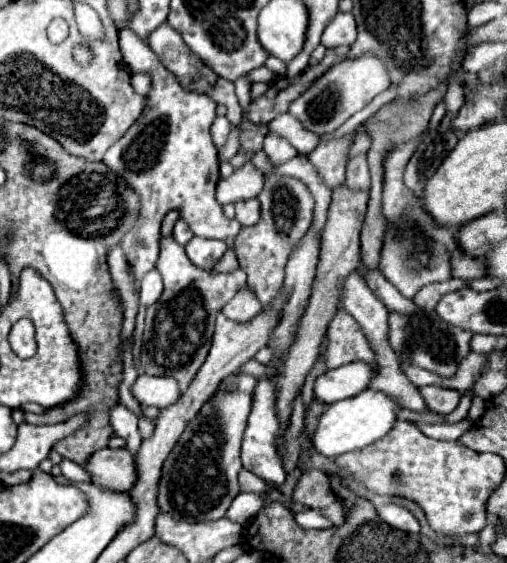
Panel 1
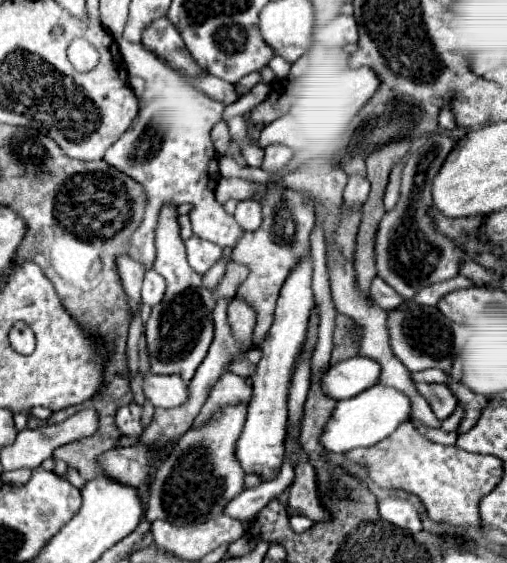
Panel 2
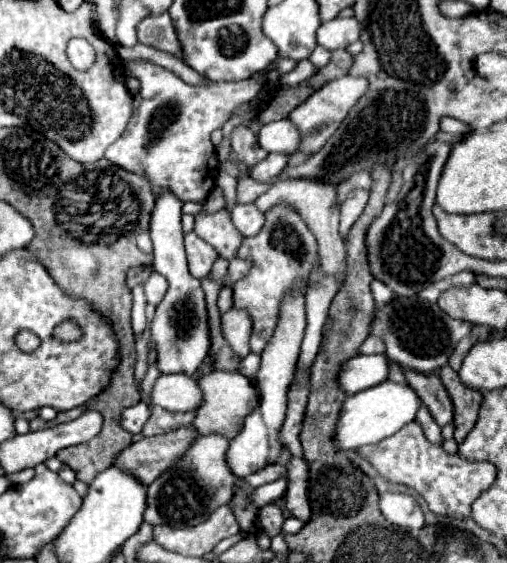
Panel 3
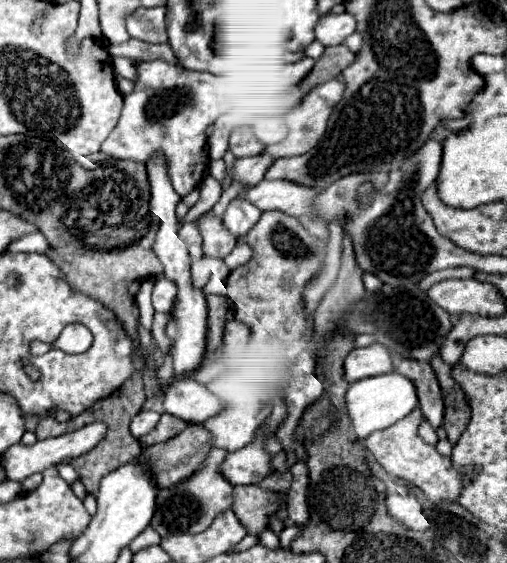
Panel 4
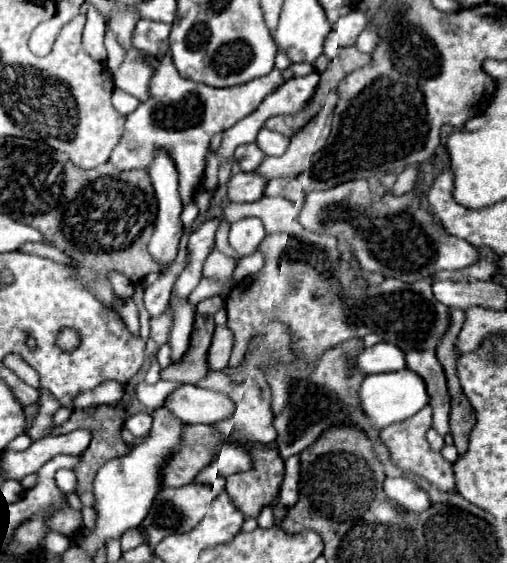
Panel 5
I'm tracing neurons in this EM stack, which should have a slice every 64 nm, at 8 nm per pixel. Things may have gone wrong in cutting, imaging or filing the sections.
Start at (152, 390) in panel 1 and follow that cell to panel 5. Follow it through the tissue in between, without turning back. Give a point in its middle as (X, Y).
(190, 404)

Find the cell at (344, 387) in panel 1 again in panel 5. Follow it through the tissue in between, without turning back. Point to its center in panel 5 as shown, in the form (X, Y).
(386, 358)

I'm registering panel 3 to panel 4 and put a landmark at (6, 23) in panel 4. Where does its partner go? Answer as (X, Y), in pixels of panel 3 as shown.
(12, 29)

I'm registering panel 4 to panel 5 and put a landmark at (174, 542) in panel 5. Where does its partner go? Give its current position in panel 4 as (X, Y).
(182, 541)

